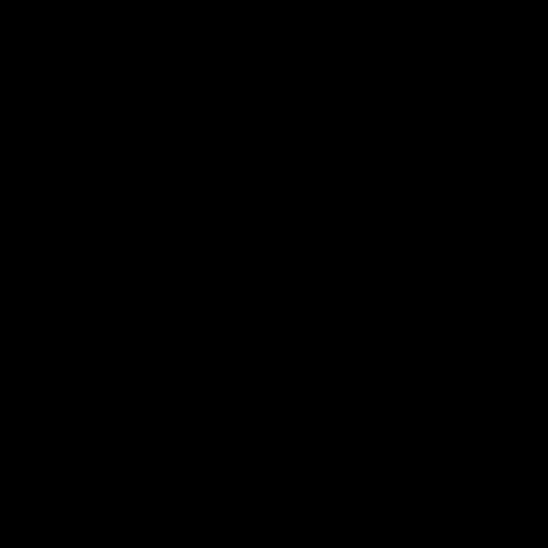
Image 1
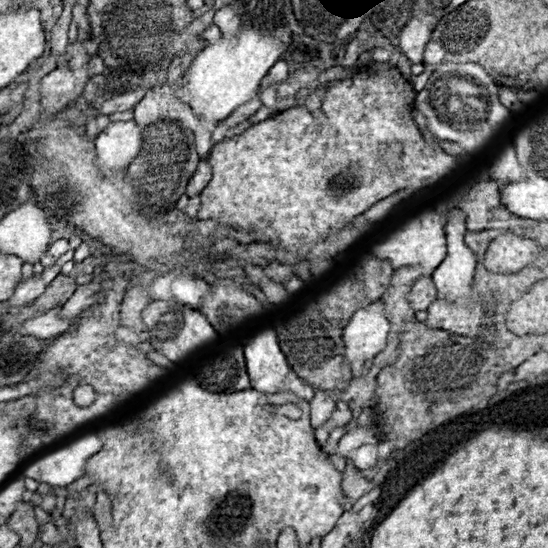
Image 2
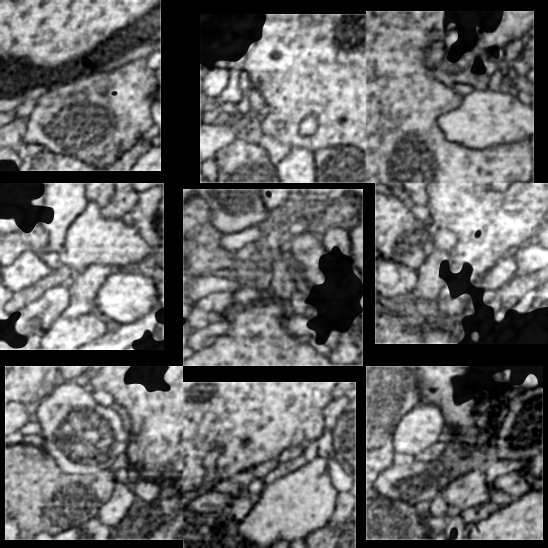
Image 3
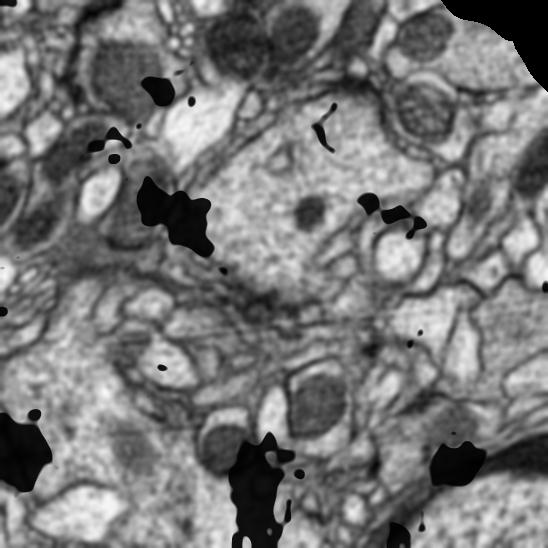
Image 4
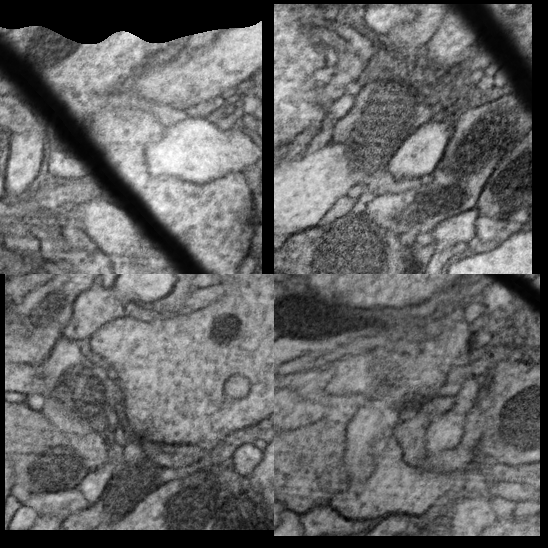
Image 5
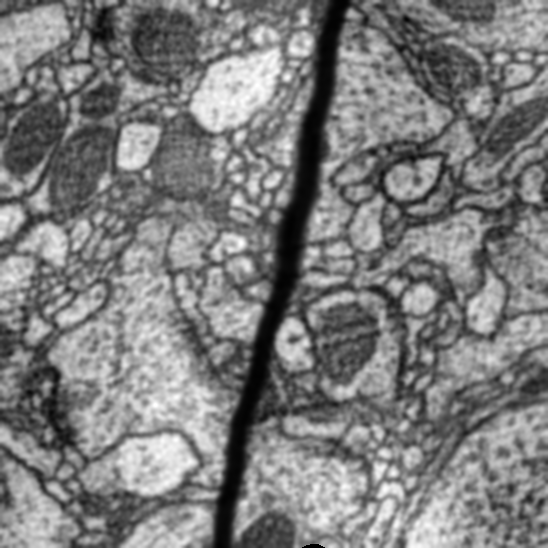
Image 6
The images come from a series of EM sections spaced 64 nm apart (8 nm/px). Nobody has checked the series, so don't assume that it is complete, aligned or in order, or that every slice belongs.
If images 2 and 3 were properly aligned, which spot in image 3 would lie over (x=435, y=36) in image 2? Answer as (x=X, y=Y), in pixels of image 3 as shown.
(x=98, y=502)

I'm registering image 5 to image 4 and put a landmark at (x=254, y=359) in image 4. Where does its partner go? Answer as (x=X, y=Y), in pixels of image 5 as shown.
(x=33, y=220)

